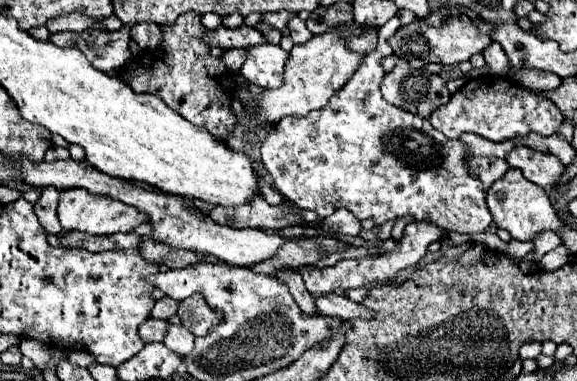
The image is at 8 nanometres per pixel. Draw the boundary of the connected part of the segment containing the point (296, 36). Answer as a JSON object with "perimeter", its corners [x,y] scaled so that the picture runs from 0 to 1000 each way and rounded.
{"perimeter":[[[506,42],[506,47],[499,52],[499,73],[503,73],[503,94],[506,94],[510,115],[523,115],[523,110],[530,110],[530,105],[541,100],[541,89],[537,89],[537,79],[530,73],[527,52],[520,52],[516,42]]]}

